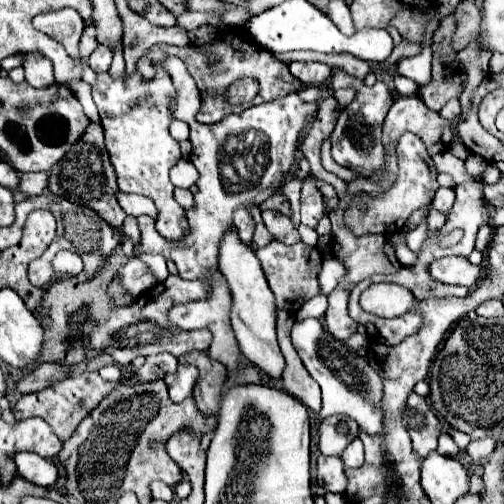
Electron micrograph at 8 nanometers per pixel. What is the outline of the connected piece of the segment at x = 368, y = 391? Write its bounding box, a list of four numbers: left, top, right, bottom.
[291,318,383,436]

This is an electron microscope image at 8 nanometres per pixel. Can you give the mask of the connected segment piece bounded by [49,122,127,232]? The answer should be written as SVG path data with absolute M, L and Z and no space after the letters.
M91 122L89 128L85 130L85 134L79 138L79 142L73 144L73 148L63 156L63 160L53 166L49 190L73 204L77 204L77 200L79 200L81 204L95 210L103 220L109 220L109 224L113 224L113 228L117 228L117 232L121 232L121 226L123 226L123 220L127 214L119 208L117 198L115 198L117 180L115 180L113 166L109 162L109 154L105 150L101 124Z

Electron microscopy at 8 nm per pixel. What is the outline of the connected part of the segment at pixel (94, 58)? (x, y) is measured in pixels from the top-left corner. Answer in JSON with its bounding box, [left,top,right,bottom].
[87,46,113,74]

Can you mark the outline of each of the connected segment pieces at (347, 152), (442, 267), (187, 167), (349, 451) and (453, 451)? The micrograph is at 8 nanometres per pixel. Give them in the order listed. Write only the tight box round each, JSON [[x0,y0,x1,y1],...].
[[331,80,395,178],[429,256,483,288],[171,158,199,188],[341,438,363,468],[437,432,461,456]]

